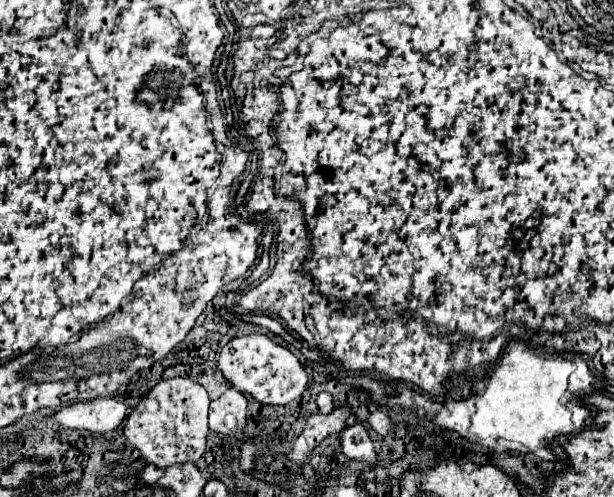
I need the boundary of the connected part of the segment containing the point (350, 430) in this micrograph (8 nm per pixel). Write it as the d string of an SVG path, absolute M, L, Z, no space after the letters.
M356 423L354 427L346 427L342 431L340 441L342 441L342 453L348 459L354 459L358 463L374 463L376 461L377 453L364 425Z

